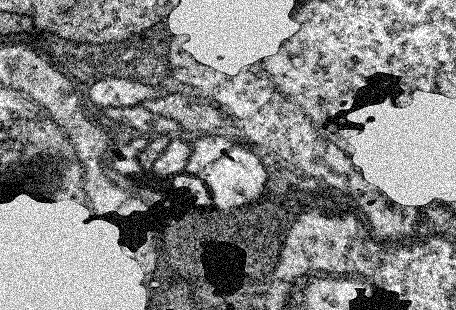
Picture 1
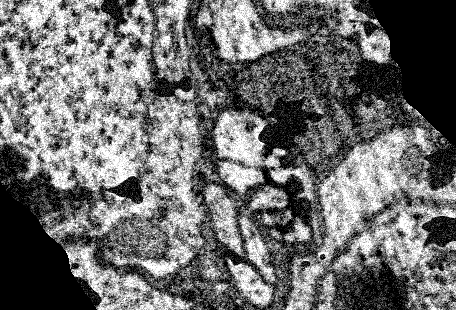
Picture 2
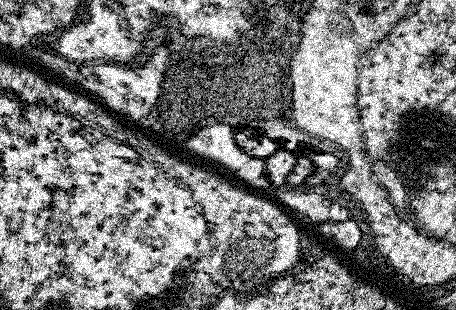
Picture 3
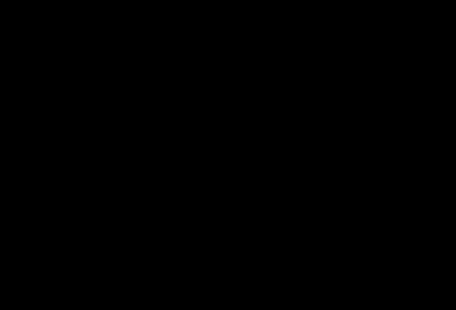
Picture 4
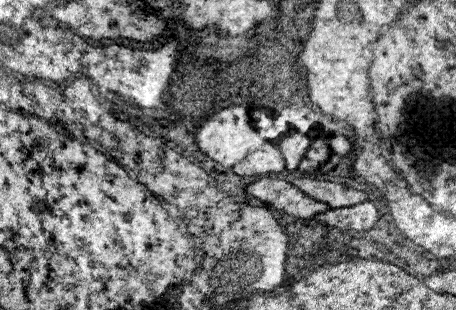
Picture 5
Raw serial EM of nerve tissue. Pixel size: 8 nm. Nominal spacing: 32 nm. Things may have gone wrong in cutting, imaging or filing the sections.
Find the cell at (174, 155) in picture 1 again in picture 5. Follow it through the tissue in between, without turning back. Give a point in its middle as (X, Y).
(293, 147)

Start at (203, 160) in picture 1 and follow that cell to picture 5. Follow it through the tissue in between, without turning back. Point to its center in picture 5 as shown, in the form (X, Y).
(268, 159)

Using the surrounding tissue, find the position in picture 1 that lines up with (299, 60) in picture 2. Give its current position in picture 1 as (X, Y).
(257, 270)

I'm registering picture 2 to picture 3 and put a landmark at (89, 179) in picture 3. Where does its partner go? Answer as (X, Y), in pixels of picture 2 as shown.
(99, 63)

